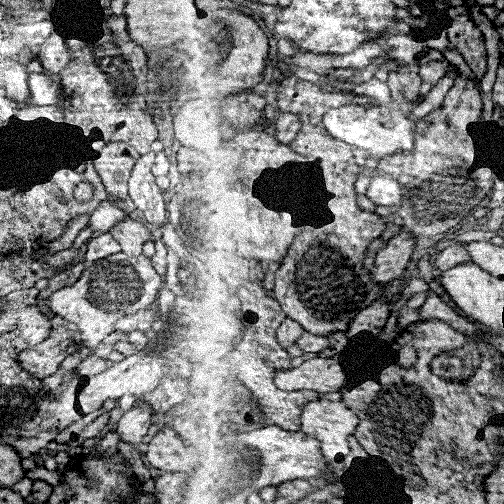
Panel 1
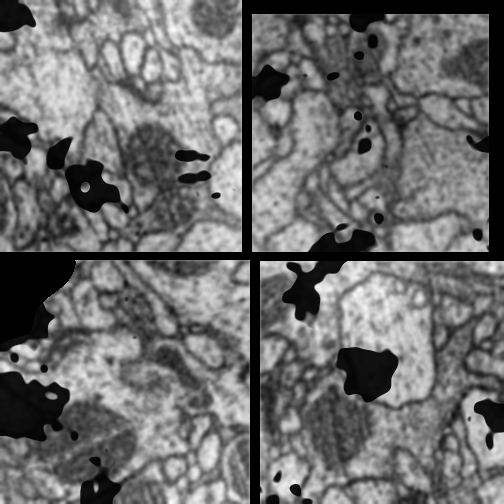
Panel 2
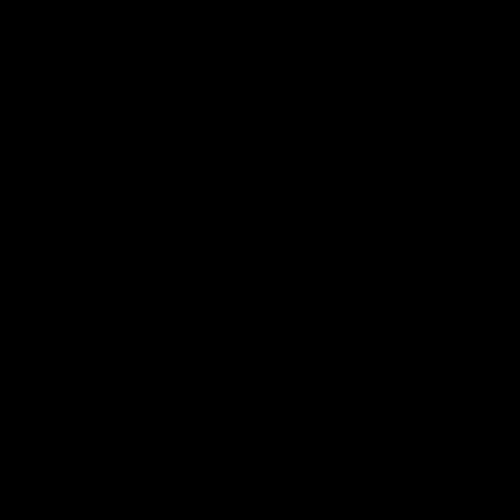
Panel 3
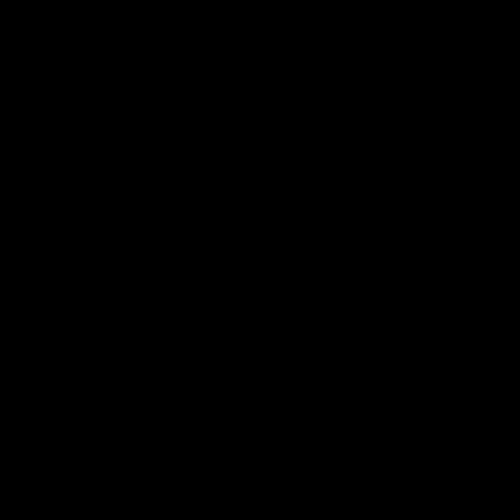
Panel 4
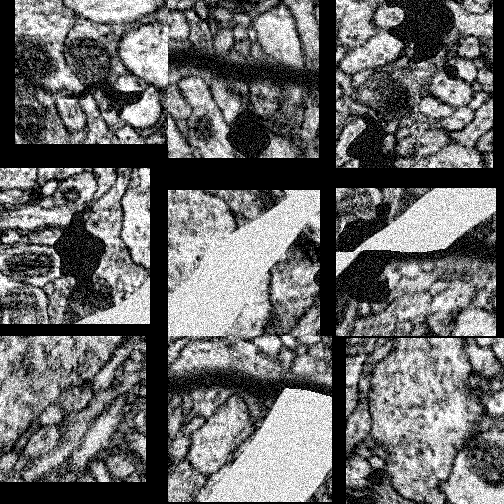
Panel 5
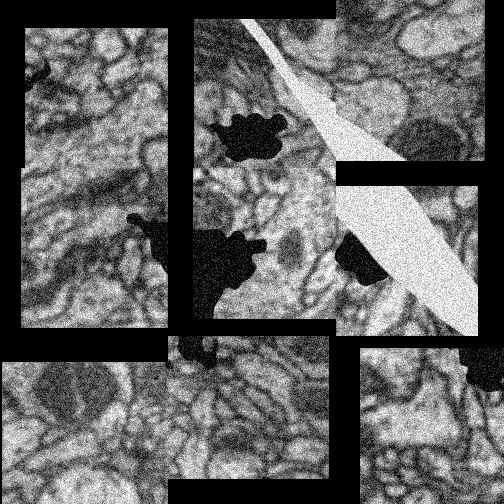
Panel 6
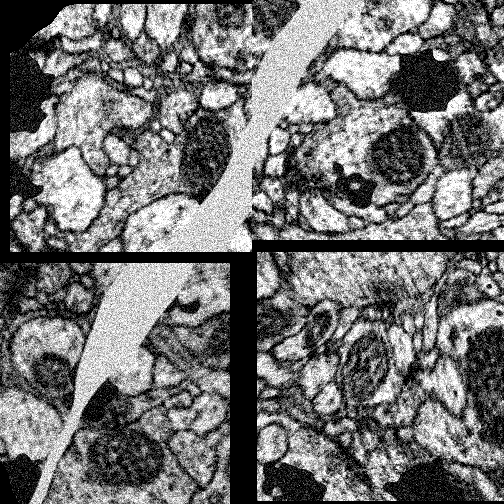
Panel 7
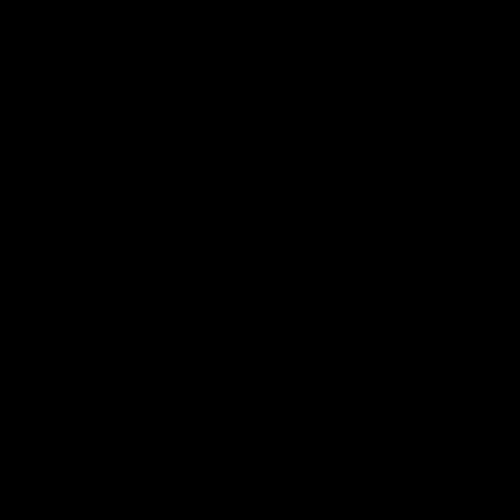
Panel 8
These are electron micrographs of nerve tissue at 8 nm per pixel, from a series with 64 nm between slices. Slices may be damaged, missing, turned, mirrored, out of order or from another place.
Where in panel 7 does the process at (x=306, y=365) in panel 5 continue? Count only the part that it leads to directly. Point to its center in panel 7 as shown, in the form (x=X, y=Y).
(x=430, y=328)

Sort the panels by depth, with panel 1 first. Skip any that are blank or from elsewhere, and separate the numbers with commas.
1, 7, 6, 2, 5

